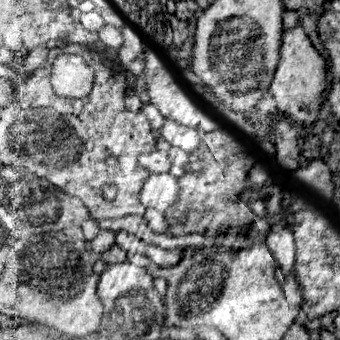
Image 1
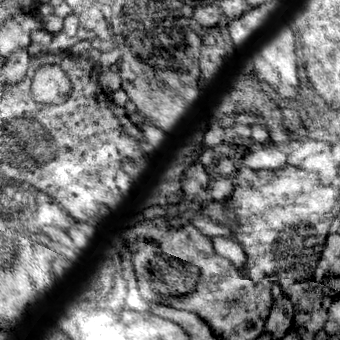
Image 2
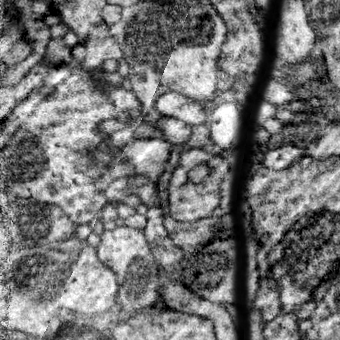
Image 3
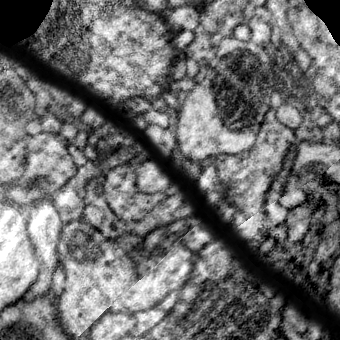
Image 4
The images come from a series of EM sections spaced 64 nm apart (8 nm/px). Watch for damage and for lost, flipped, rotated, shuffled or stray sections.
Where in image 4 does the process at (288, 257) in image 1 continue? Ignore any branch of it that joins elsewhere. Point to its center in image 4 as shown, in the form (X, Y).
(198, 233)

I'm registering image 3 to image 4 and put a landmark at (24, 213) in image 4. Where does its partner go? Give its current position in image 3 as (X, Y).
(151, 301)

